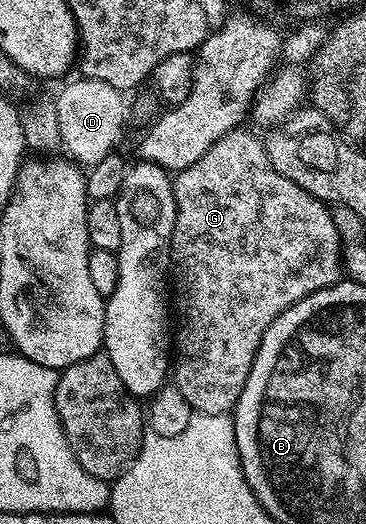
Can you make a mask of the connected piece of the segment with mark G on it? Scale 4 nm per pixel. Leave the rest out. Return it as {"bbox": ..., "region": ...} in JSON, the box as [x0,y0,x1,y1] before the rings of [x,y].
{"bbox":[169,128,341,414],"region":[[[247,128],[230,130],[197,164],[189,164],[189,168],[178,171],[173,178],[175,192],[175,223],[171,233],[171,256],[169,274],[173,279],[173,384],[185,396],[196,414],[231,414],[237,400],[245,388],[245,380],[249,380],[249,372],[253,368],[253,360],[257,356],[257,348],[273,320],[281,316],[293,304],[305,300],[313,292],[323,290],[326,286],[334,286],[341,278],[341,241],[337,227],[331,216],[328,203],[315,198],[305,188],[293,184],[281,172],[273,168],[267,155],[267,147],[262,137],[250,134]]]}

